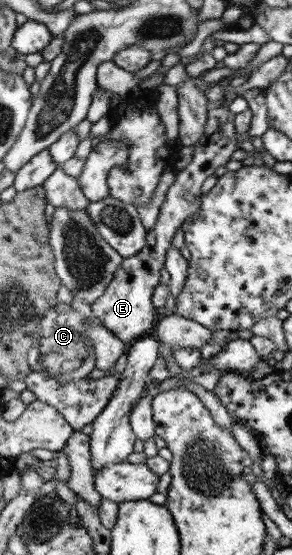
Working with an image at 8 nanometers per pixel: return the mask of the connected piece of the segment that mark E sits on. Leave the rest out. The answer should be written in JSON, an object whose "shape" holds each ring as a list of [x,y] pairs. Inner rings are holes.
{"shape":[[[211,105],[206,131],[195,145],[192,161],[178,172],[176,182],[167,192],[158,222],[146,237],[146,246],[137,255],[124,258],[107,291],[92,304],[94,314],[102,319],[105,327],[127,344],[141,339],[155,325],[153,298],[156,287],[161,283],[161,269],[165,267],[169,248],[173,246],[175,233],[182,228],[189,217],[199,213],[205,197],[201,193],[203,183],[211,175],[215,176],[215,171],[219,167],[227,165],[233,153],[237,151],[239,133],[236,130],[235,120],[236,115],[231,113],[227,106]]]}

